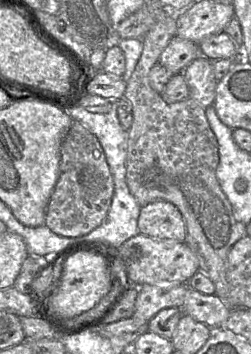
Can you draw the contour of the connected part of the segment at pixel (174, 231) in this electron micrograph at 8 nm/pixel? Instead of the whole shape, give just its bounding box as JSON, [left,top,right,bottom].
[139,201,186,242]

